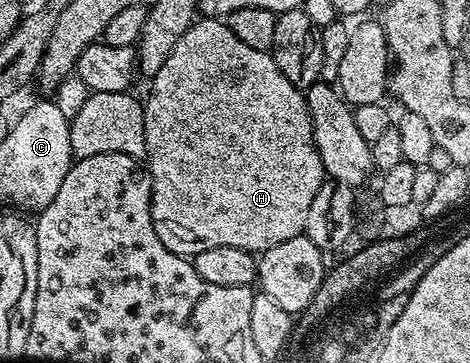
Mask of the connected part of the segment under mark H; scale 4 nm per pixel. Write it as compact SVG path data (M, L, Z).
M206 18L193 23L191 28L187 28L187 32L183 32L183 36L179 36L179 44L175 44L175 48L171 52L171 56L167 56L167 60L163 64L163 68L159 68L159 72L151 80L153 86L149 90L149 99L144 99L143 105L145 108L145 135L147 136L147 169L150 178L153 180L153 227L157 229L157 234L163 240L163 244L169 250L174 250L182 256L192 256L203 252L207 248L219 248L220 246L230 246L231 248L243 248L260 252L275 248L275 244L283 244L283 240L291 240L298 237L304 231L307 224L307 211L311 209L311 200L315 200L315 192L319 192L319 188L325 181L327 175L323 168L323 160L317 151L315 144L315 136L313 135L313 125L311 124L311 116L309 115L309 104L306 95L302 93L298 87L291 84L291 80L287 80L287 76L283 76L283 72L279 72L279 68L275 64L272 53L259 48L251 48L251 44L243 44L243 40L239 40L239 36L235 36L235 32L231 32L231 28L221 18Z

